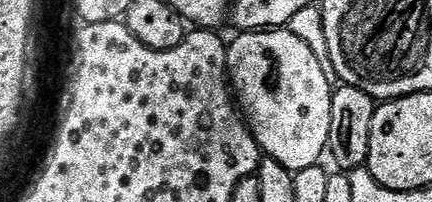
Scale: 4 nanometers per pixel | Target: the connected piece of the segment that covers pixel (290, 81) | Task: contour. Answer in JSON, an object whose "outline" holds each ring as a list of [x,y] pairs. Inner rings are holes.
{"outline":[[[268,28],[240,33],[239,39],[227,47],[227,72],[234,97],[260,151],[294,172],[320,165],[319,157],[324,157],[328,149],[333,85],[314,48],[289,31]]]}

